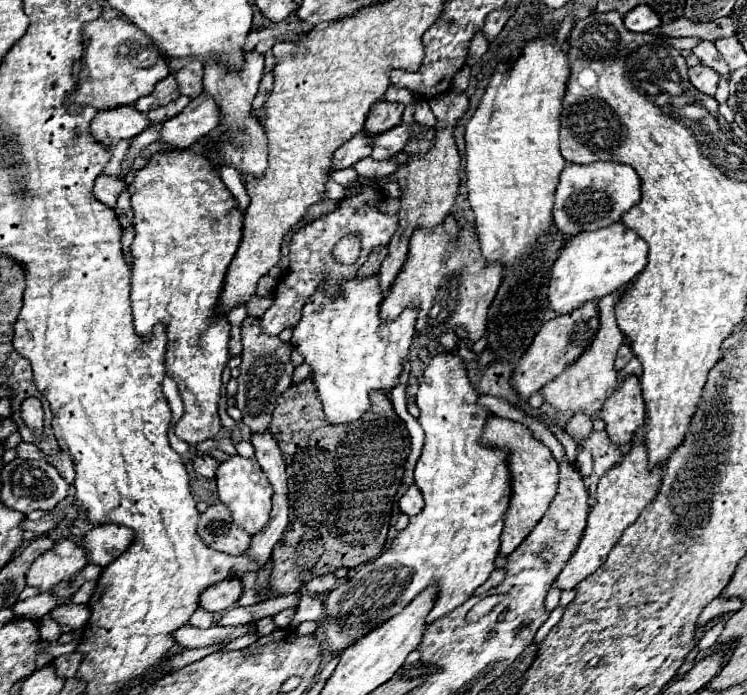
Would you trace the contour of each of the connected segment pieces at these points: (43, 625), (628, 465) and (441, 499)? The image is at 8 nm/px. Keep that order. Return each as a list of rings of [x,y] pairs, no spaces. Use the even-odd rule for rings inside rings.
[[[44,615],[38,620],[38,630],[41,639],[51,644],[57,643],[61,635],[60,625],[48,615]]]
[[[634,444],[630,448],[630,452],[622,458],[622,462],[614,464],[600,478],[598,488],[596,488],[596,504],[590,508],[588,524],[584,528],[584,536],[582,536],[576,552],[572,554],[572,558],[568,560],[564,570],[560,572],[560,576],[556,580],[556,586],[560,586],[562,590],[574,588],[580,580],[584,580],[596,568],[600,568],[602,562],[606,560],[608,552],[612,550],[612,546],[622,536],[622,532],[630,524],[634,524],[638,514],[656,498],[660,482],[662,482],[662,468],[660,466],[650,468],[646,444]]]
[[[438,354],[430,360],[416,394],[416,404],[420,408],[418,422],[426,438],[422,454],[414,468],[414,480],[424,496],[424,508],[418,516],[410,518],[410,524],[396,534],[392,544],[384,548],[384,552],[376,560],[360,566],[346,578],[344,584],[326,592],[326,598],[322,602],[326,618],[320,620],[318,626],[322,628],[322,648],[328,652],[328,656],[338,656],[338,652],[342,652],[346,644],[354,644],[354,640],[360,640],[362,636],[366,636],[366,632],[372,632],[374,628],[378,628],[378,624],[384,624],[386,620],[390,620],[390,616],[402,612],[406,604],[410,604],[410,600],[416,598],[422,590],[426,590],[428,586],[436,586],[436,604],[426,618],[426,626],[430,626],[434,620],[462,606],[496,568],[494,560],[500,550],[502,516],[510,500],[510,474],[506,472],[506,452],[480,444],[482,428],[490,412],[478,406],[476,400],[478,392],[472,388],[460,356]]]

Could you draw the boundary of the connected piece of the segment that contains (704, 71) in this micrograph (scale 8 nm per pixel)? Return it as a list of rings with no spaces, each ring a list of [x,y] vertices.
[[[706,66],[688,68],[688,76],[690,76],[690,82],[694,84],[694,88],[698,88],[700,92],[704,92],[708,96],[714,96],[716,94],[718,74],[712,68],[706,68]]]

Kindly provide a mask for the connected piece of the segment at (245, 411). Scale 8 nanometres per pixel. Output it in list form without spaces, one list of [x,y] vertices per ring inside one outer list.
[[[250,316],[242,322],[242,346],[244,350],[242,350],[242,364],[238,376],[236,406],[242,410],[242,422],[252,432],[264,432],[270,426],[276,400],[292,384],[292,372],[294,372],[294,366],[290,362],[292,346],[284,344],[278,336],[266,336],[258,328],[258,318],[250,318]]]

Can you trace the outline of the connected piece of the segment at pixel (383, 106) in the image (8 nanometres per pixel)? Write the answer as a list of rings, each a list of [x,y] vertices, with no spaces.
[[[380,100],[378,104],[374,104],[374,108],[370,108],[370,116],[366,118],[364,130],[368,134],[380,134],[384,130],[390,130],[400,124],[402,112],[404,112],[402,104]]]

